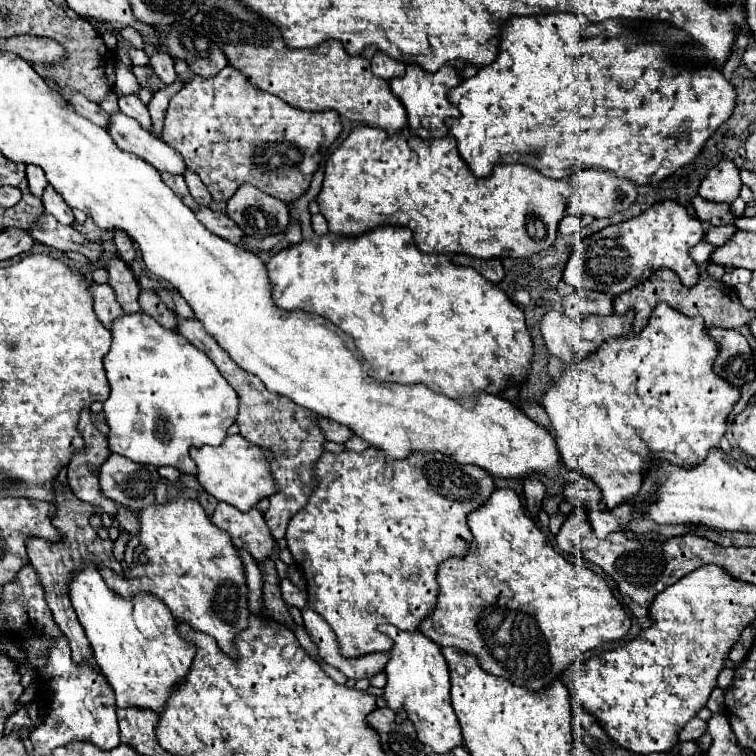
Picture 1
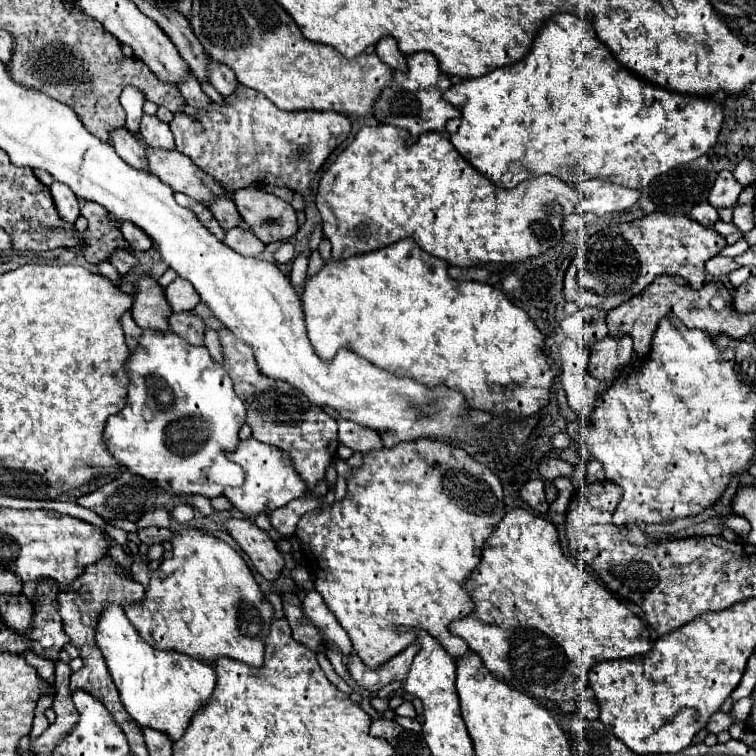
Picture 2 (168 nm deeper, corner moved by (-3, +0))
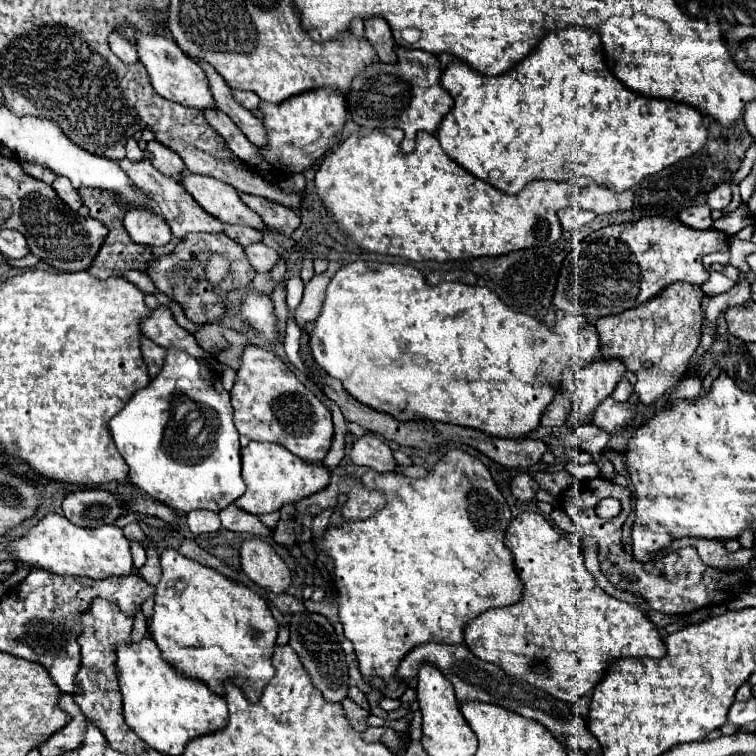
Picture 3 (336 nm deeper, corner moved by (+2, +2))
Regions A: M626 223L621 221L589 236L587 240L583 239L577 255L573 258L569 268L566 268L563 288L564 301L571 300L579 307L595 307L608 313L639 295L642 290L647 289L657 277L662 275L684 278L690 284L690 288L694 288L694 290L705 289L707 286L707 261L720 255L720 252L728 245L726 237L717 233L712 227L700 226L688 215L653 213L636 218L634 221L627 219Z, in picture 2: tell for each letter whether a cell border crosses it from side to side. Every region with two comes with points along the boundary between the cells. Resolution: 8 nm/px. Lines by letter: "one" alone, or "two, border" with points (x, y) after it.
A: one

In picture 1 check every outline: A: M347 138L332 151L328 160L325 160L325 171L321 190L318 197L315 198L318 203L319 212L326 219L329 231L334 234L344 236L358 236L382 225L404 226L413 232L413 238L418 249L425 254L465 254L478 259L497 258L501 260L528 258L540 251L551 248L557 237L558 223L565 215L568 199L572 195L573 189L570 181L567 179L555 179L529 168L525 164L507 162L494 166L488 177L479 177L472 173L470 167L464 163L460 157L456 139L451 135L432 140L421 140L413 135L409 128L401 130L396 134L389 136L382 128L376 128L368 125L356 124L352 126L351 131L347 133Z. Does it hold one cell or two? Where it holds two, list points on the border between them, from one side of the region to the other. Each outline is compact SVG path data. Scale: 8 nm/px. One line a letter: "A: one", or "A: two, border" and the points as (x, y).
A: one

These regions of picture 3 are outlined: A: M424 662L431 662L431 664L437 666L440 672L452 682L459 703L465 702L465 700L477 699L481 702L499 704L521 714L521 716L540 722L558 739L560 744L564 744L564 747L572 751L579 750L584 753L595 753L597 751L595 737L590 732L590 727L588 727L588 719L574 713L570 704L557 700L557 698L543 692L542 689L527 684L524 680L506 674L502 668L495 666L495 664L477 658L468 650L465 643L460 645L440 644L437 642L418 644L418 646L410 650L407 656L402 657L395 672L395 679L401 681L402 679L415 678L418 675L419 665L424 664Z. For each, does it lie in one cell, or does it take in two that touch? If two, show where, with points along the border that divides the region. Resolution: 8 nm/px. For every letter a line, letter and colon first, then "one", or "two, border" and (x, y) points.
A: one

